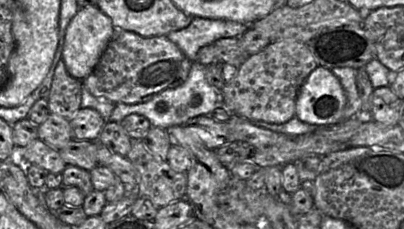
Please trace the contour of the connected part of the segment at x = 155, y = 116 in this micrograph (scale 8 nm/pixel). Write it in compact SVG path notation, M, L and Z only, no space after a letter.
M199 62L192 63L186 80L175 88L165 89L146 102L137 104L114 104L115 106L110 115L110 121L120 123L129 114L139 114L146 117L152 126L163 129L170 126L183 125L191 118L208 115L217 107L224 107L222 92L208 83L205 66Z

